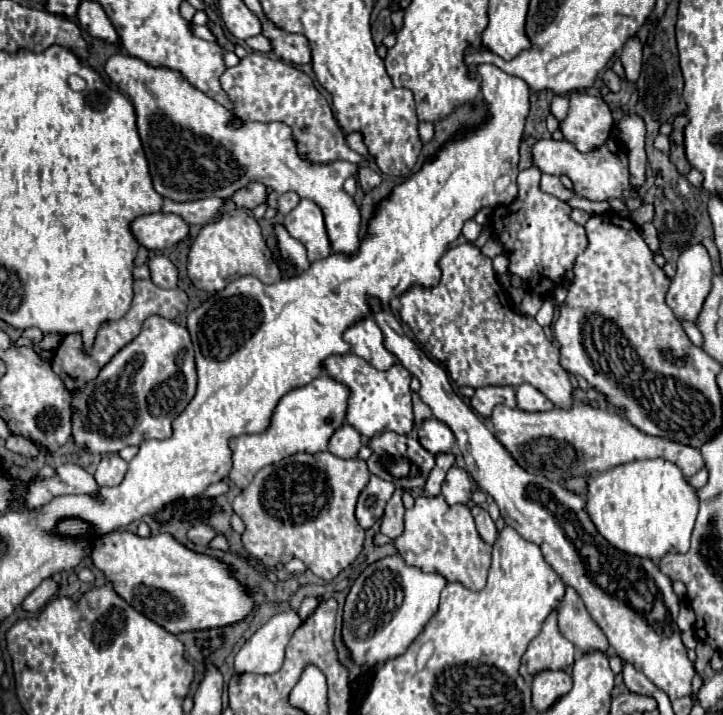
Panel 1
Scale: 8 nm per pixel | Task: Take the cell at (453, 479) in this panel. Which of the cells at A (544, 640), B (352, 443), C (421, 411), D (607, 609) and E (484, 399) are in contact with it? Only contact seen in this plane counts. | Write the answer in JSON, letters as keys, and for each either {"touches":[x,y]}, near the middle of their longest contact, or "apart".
{"A":"apart","B":"apart","C":"apart","D":{"touches":[469,474]},"E":"apart"}

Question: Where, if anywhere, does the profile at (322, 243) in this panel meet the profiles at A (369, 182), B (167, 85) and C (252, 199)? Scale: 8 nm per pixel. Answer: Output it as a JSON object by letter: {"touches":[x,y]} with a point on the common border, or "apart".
{"A":"apart","B":{"touches":[323,220]},"C":"apart"}

